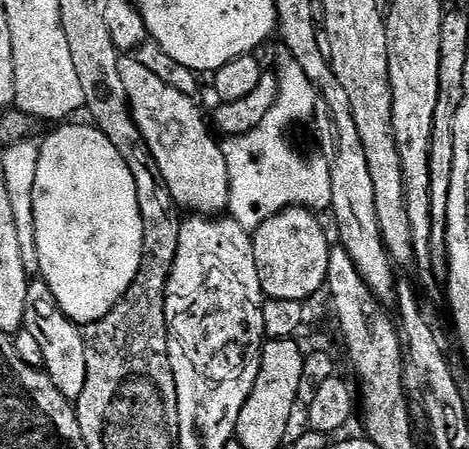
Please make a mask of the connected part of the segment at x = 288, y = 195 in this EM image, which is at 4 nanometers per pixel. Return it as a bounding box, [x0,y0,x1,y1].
[220,58,331,233]

